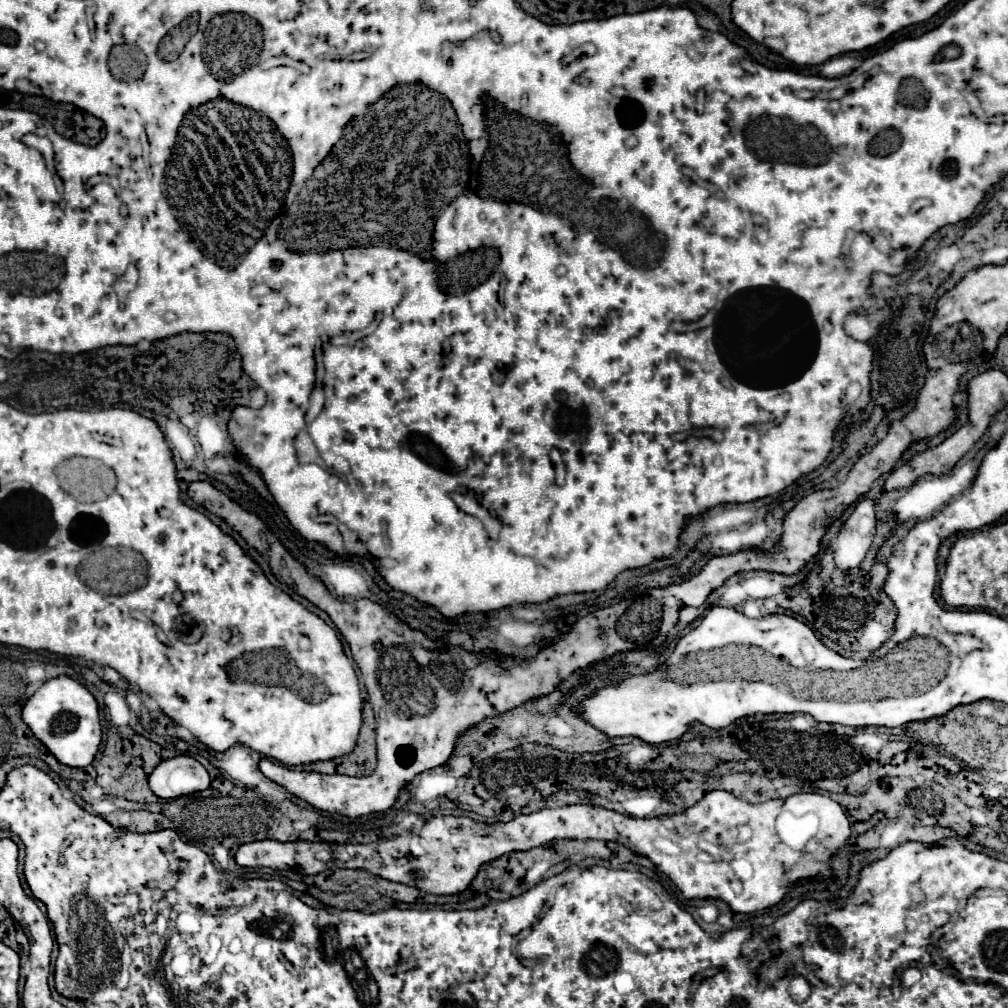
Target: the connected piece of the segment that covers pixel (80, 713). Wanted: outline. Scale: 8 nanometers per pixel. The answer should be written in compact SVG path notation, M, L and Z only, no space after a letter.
M58 676L44 682L26 700L22 708L22 720L32 730L34 738L38 738L60 764L70 768L88 766L94 760L102 742L96 698L82 684L68 676Z

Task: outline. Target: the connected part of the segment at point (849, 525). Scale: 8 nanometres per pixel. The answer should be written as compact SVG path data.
M860 500L852 512L852 516L844 522L838 540L836 540L836 554L834 562L840 570L852 570L860 566L860 562L866 558L872 540L876 536L876 522L868 524L868 520L874 518L874 502L872 500Z

